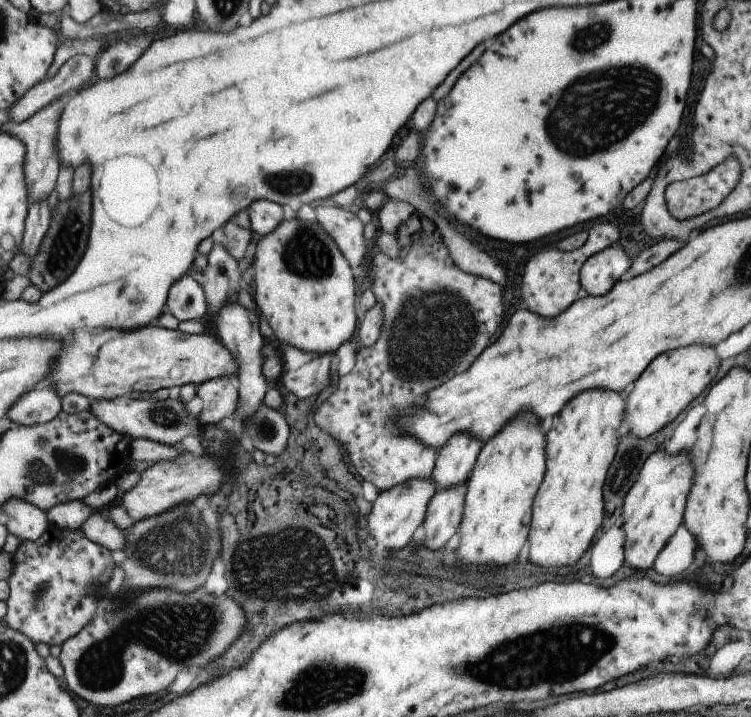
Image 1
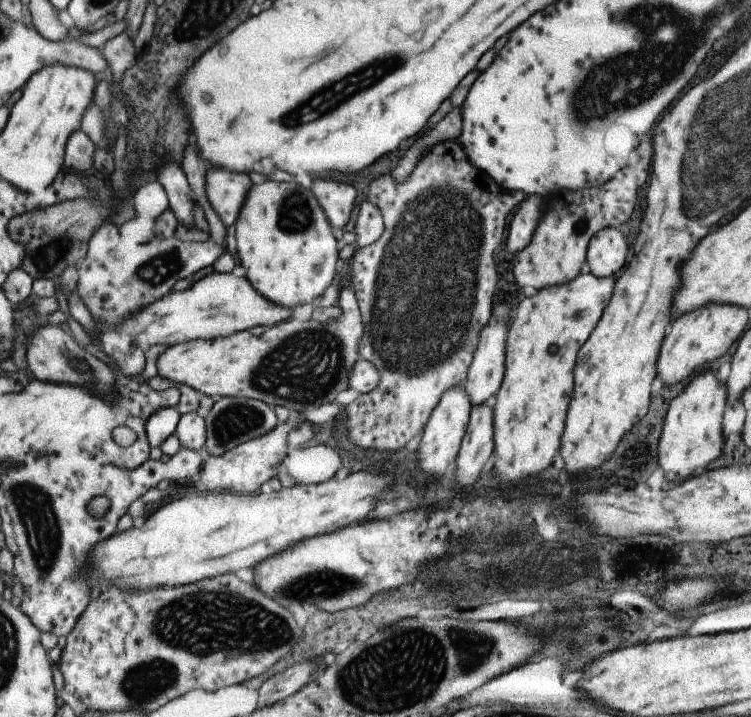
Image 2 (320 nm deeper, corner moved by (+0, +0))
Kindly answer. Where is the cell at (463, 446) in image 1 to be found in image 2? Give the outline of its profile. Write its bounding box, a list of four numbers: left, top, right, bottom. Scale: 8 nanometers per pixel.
[463,296,509,406]

